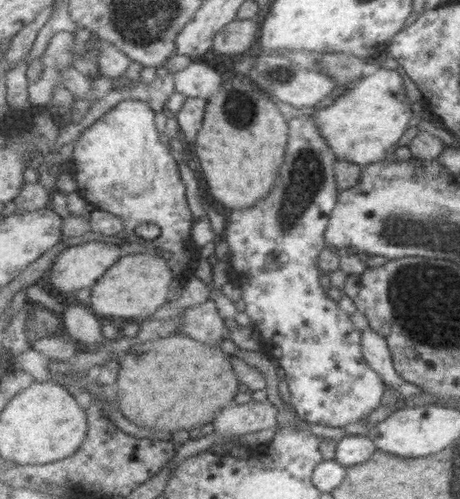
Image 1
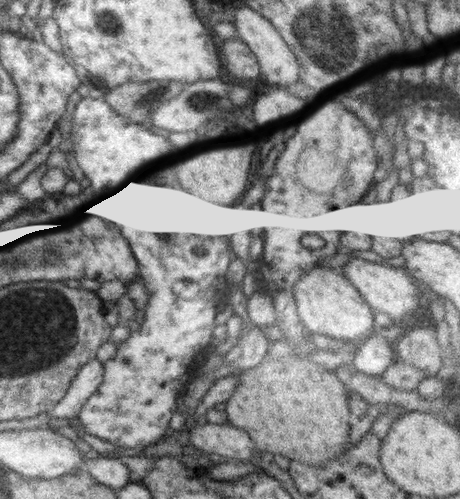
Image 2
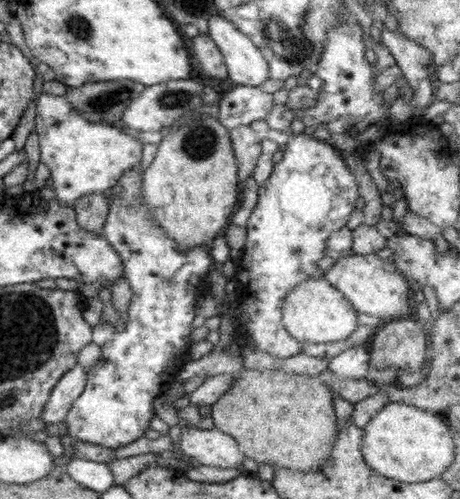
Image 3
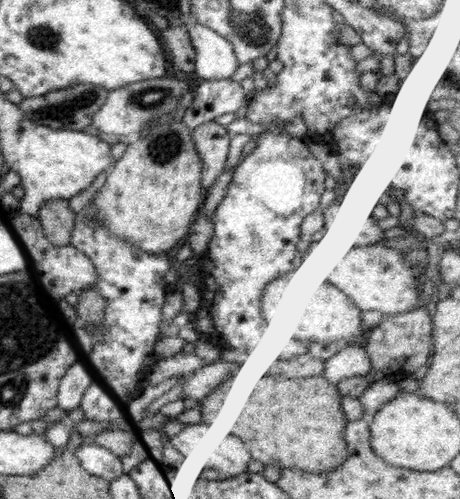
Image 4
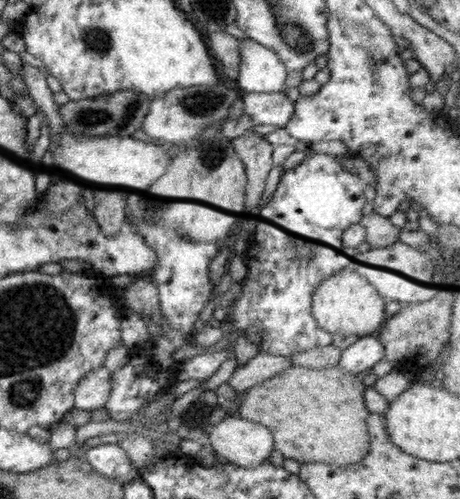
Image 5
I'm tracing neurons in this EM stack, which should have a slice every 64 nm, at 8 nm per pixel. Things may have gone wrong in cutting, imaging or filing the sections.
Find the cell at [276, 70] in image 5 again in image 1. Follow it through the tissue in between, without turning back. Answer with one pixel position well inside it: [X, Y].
[194, 40]

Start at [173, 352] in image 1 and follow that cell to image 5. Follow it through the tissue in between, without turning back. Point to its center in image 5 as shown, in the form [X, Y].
[319, 415]

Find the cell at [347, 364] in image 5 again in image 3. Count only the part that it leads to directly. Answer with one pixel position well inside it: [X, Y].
[354, 363]

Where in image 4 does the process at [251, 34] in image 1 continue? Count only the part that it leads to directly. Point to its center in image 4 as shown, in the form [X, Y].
[176, 39]

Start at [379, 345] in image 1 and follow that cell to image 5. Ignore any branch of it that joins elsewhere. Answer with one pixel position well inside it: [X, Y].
[92, 392]

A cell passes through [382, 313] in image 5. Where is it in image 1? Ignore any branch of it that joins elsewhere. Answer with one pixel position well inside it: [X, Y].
[137, 285]

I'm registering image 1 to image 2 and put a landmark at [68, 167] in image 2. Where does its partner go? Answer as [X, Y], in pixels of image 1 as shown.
[409, 135]

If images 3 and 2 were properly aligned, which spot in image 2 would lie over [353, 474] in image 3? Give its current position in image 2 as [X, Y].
[373, 483]

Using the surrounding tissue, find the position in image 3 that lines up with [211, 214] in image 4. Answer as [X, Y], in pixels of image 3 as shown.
[244, 217]

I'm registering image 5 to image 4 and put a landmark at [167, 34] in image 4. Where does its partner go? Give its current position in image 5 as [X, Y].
[209, 40]

